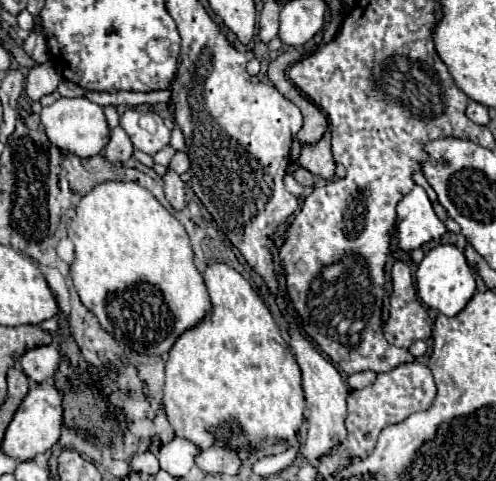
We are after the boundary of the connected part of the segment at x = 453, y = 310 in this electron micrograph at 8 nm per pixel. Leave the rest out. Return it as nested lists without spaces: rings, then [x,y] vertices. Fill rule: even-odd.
[[[440,244],[432,248],[420,262],[416,270],[416,288],[418,288],[418,296],[426,306],[442,312],[444,316],[456,316],[476,294],[476,280],[464,258],[464,252],[460,252],[452,244]]]

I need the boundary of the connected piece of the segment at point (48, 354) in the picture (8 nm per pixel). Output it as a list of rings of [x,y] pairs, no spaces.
[[[40,346],[30,352],[26,352],[20,358],[20,366],[28,380],[32,382],[44,382],[54,376],[58,368],[58,350],[56,346]]]

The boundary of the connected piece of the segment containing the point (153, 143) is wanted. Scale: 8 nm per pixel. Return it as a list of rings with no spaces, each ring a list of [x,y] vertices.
[[[126,110],[120,116],[120,126],[128,132],[134,148],[150,156],[160,152],[170,142],[170,130],[156,112]]]

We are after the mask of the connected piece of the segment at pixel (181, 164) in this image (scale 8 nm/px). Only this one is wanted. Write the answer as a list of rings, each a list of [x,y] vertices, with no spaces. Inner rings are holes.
[[[176,152],[174,154],[174,158],[170,160],[170,164],[168,164],[174,172],[178,172],[178,174],[184,174],[186,170],[188,170],[188,166],[190,166],[190,162],[188,162],[188,156],[184,154],[184,152]]]

